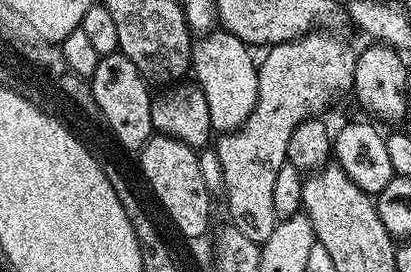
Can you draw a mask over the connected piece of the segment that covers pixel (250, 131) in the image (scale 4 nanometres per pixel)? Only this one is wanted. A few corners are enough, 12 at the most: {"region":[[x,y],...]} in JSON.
{"region":[[332,32],[267,47],[260,95],[215,139],[231,225],[270,240],[294,128],[352,90]]}

